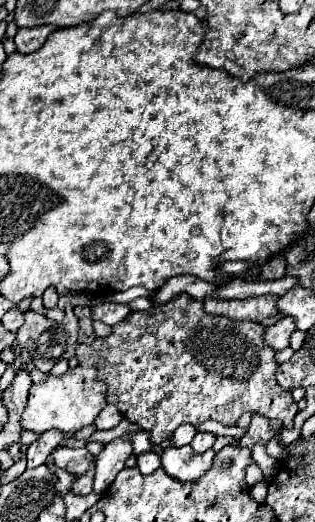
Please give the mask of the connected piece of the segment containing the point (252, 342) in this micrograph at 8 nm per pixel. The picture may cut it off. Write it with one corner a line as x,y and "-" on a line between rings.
182,294
166,304
154,304
152,312
130,312
122,322
112,326
108,338
96,338
92,346
78,344
76,358
82,366
88,364
98,370
98,380
108,386
106,400
114,404
124,418
152,432
154,444
170,438
184,422
198,426
206,420
218,420
224,426
234,426
244,412
258,412
272,420
278,418
284,422
284,428
290,428
298,406
292,392
280,388
274,378
278,364
274,350
264,344
262,332
264,326
258,322
206,314
200,300

